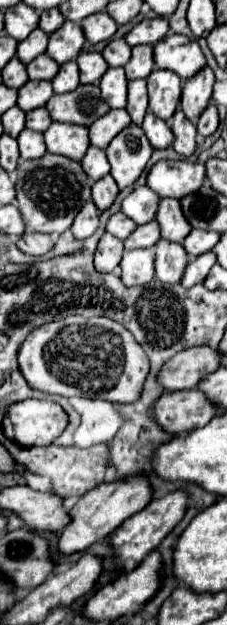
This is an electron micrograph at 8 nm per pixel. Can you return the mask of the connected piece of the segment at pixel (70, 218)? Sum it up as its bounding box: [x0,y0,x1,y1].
[16,154,90,234]

